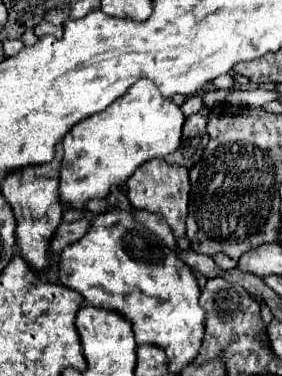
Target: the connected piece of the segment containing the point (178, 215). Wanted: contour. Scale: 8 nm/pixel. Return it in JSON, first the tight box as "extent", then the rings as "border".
{"extent":[126,159,188,237],"border":[[[152,159],[146,165],[140,165],[126,181],[126,195],[136,209],[146,209],[150,213],[162,215],[170,225],[174,237],[182,237],[186,233],[186,215],[188,215],[188,169],[182,165],[168,165],[164,159]]]}

